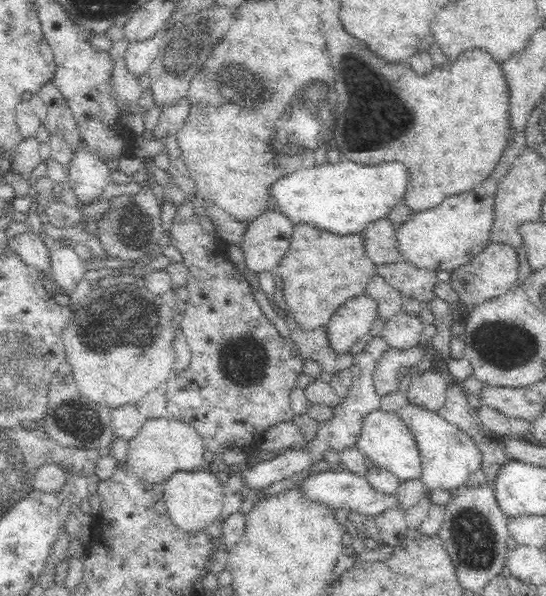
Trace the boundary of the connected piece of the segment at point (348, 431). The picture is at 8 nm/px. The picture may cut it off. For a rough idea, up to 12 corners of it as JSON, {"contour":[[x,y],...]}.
{"contour":[[364,338],[351,385],[313,439],[240,468],[249,488],[310,469],[357,448],[364,420],[381,408],[376,366],[391,348]]}

